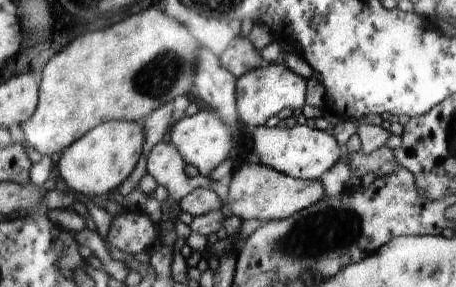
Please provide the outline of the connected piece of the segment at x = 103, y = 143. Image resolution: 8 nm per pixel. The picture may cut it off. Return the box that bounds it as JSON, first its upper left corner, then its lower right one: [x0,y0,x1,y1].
[57,120,145,196]

